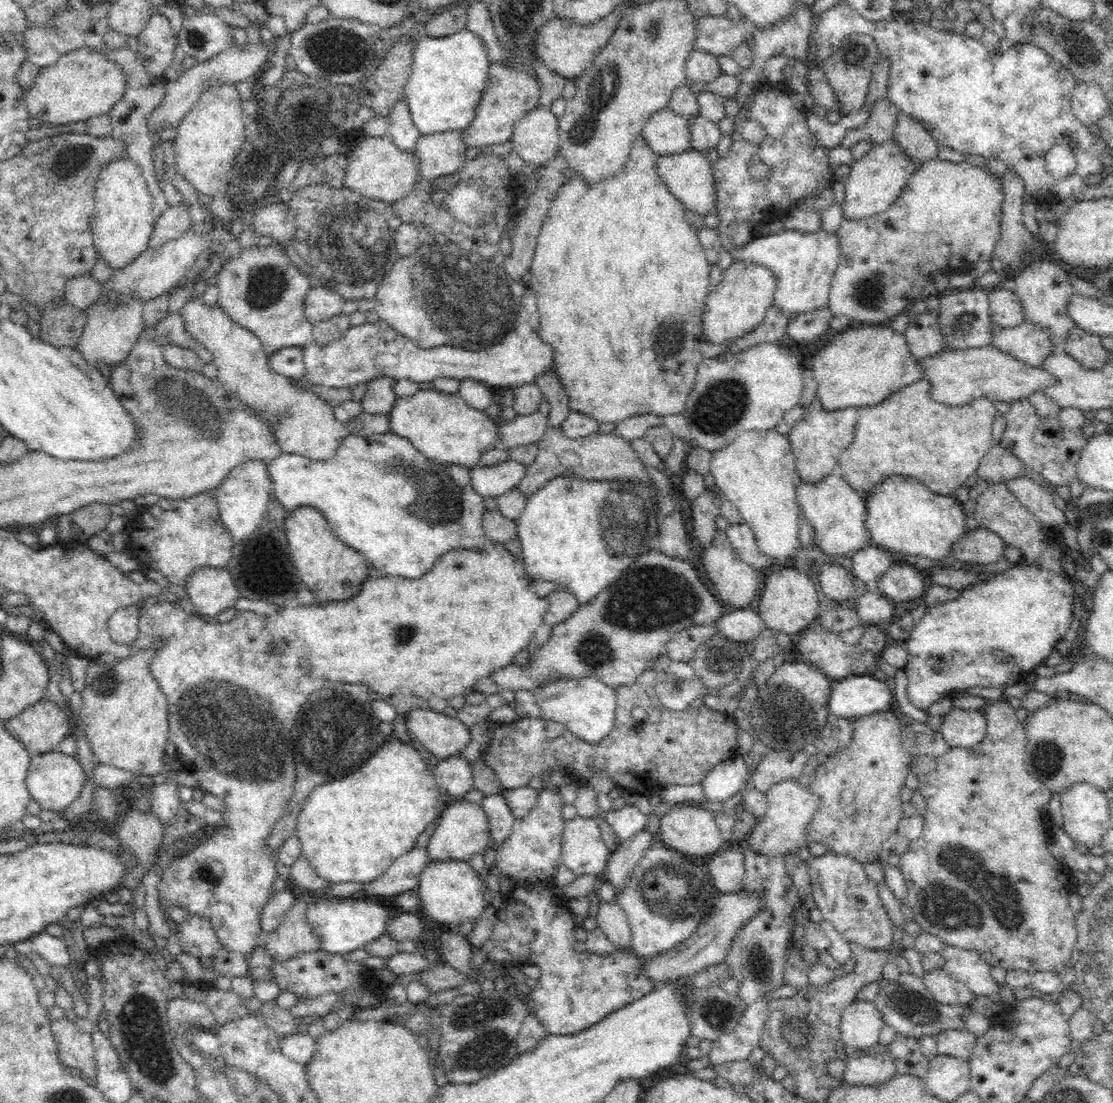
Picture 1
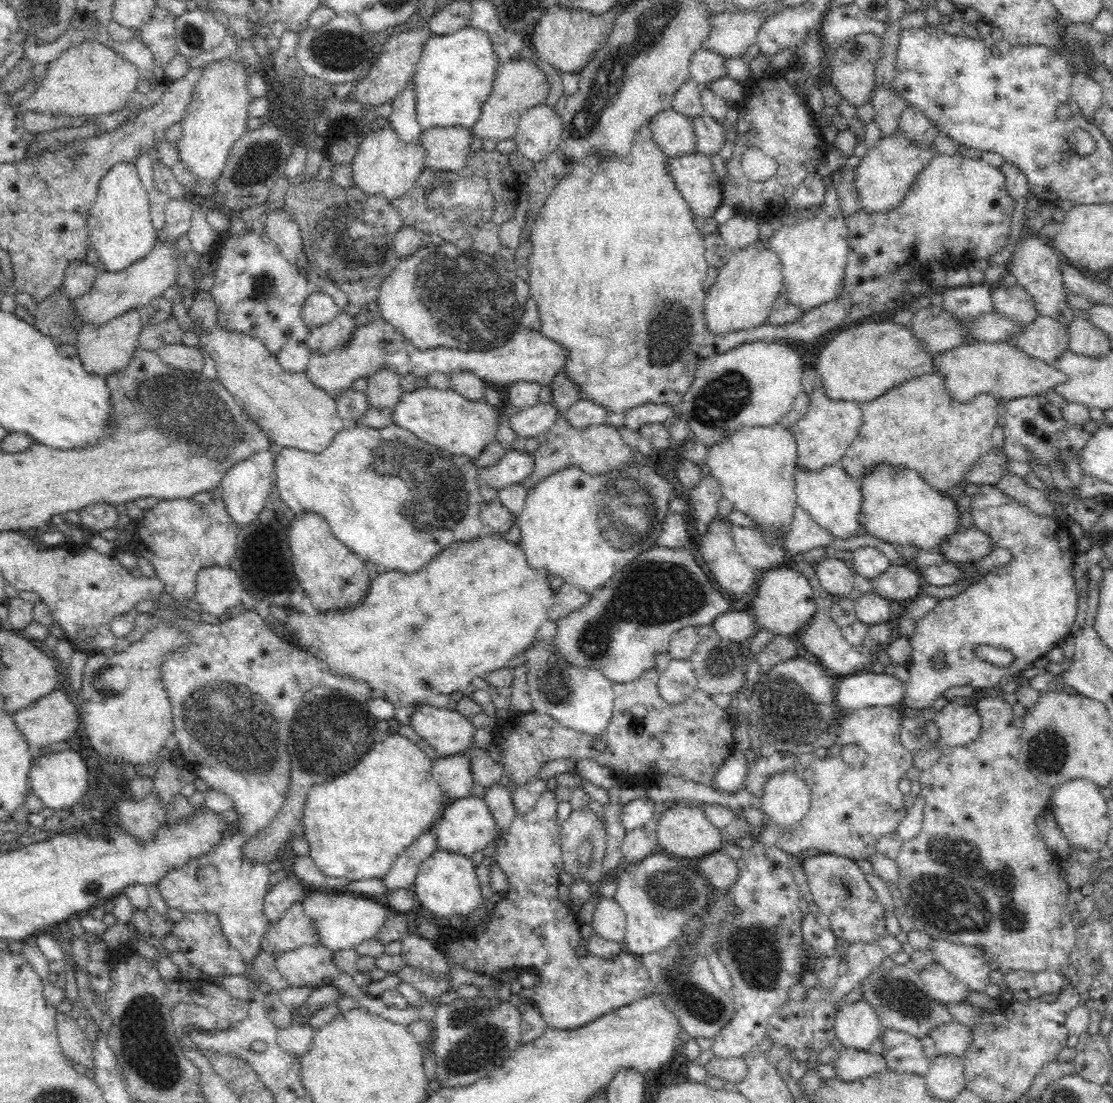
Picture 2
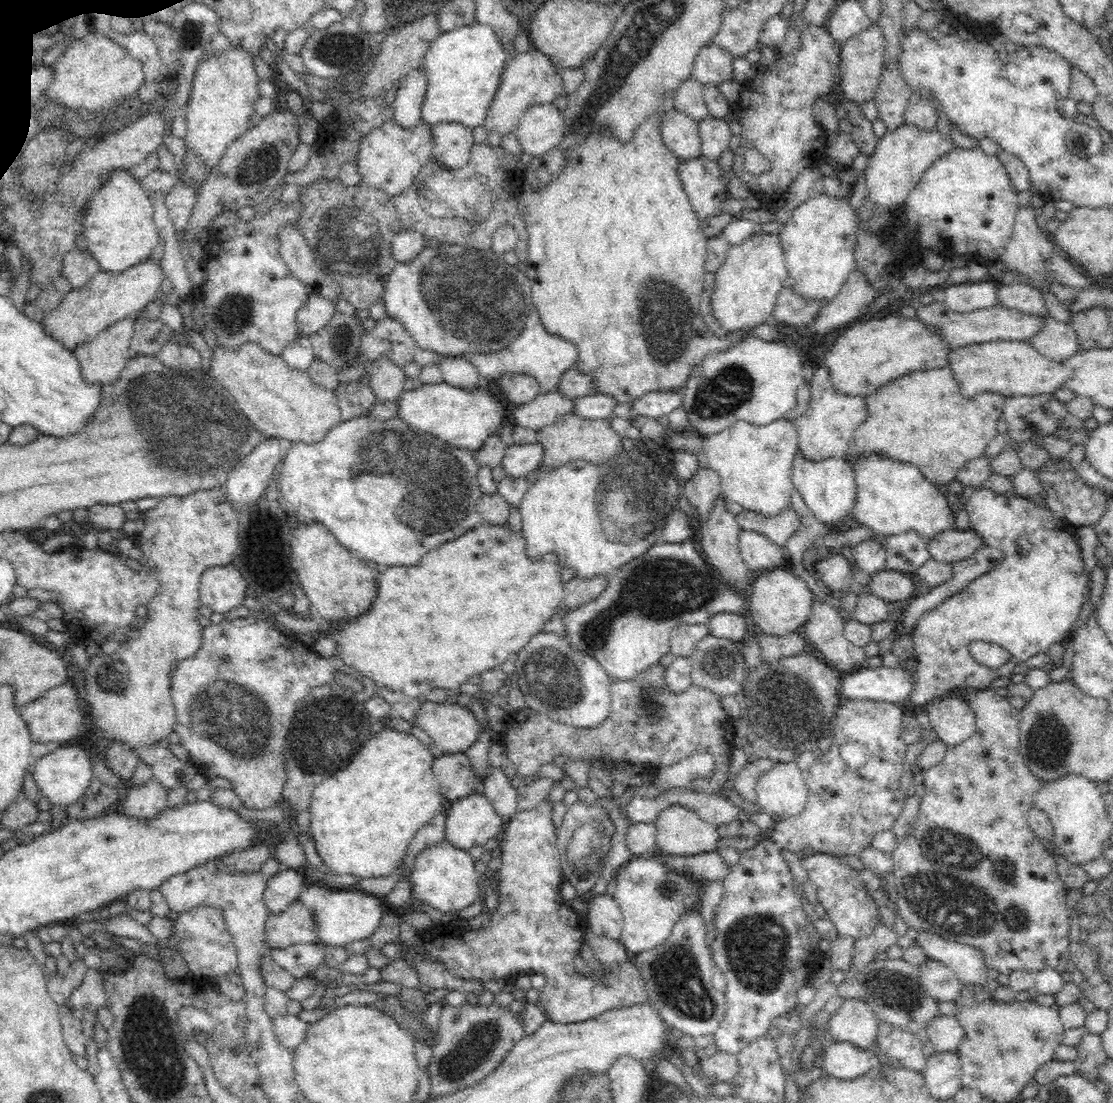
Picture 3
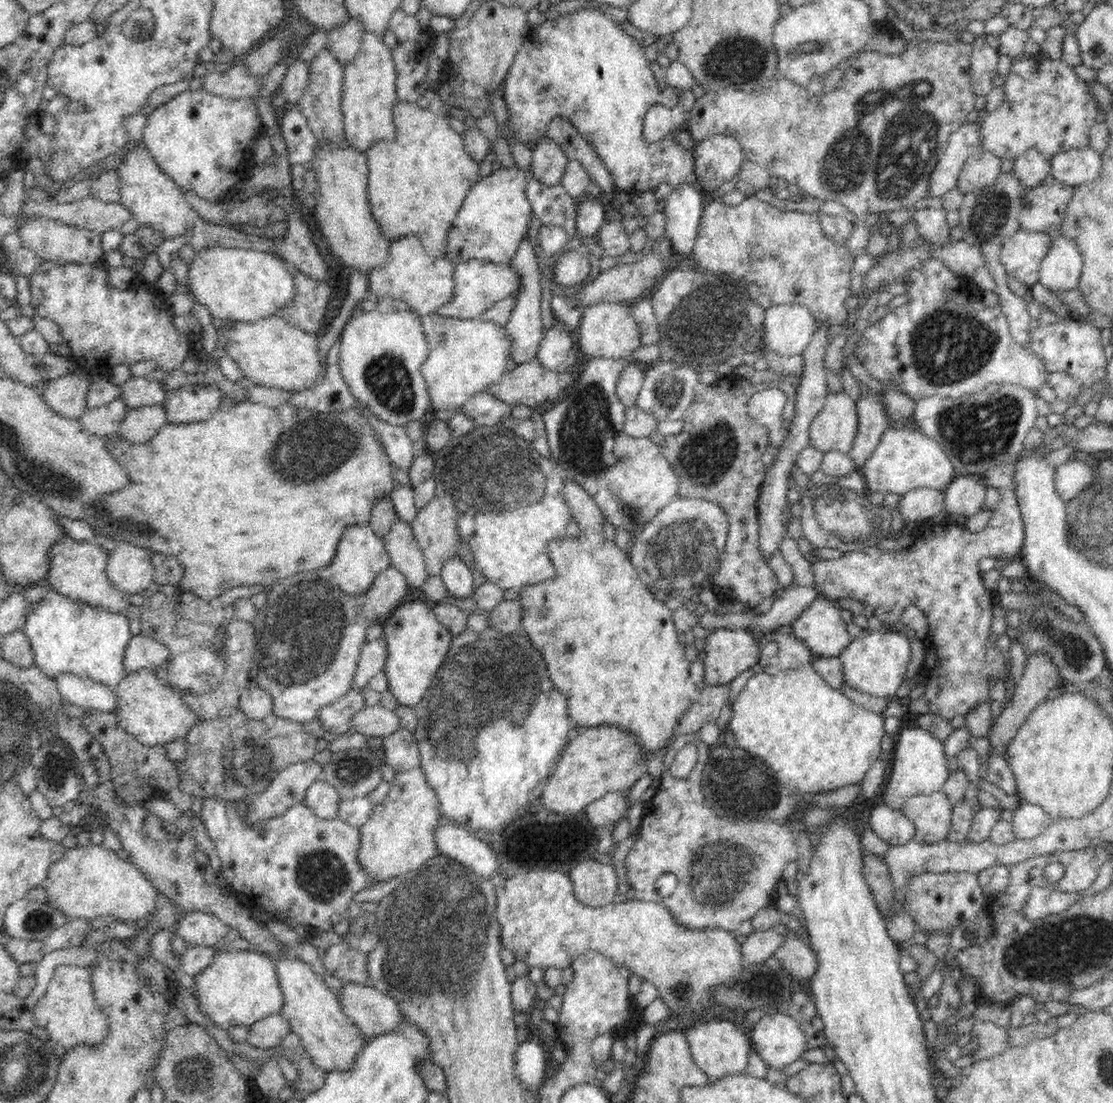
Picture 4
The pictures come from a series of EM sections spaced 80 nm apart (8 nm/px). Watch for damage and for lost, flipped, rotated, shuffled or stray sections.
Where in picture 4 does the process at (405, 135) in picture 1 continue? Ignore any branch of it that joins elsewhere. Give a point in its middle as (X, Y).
(92, 695)

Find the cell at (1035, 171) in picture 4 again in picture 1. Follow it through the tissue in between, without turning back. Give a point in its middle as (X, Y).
(960, 1043)

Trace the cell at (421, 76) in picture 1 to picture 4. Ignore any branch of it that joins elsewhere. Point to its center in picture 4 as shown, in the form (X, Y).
(68, 636)

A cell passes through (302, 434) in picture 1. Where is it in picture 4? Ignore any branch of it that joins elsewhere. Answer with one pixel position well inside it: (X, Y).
(399, 837)

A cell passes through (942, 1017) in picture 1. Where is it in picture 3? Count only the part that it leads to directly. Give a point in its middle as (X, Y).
(893, 988)

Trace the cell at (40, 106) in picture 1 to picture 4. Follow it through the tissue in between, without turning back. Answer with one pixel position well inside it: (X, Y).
(69, 1012)

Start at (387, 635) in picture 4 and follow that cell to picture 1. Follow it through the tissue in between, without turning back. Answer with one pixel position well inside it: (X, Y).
(440, 425)

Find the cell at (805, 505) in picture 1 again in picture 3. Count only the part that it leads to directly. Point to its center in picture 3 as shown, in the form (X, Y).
(828, 487)

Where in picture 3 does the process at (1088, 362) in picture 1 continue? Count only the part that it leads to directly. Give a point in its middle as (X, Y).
(1094, 332)

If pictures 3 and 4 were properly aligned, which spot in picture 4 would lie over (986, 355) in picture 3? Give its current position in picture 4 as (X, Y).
(357, 123)

